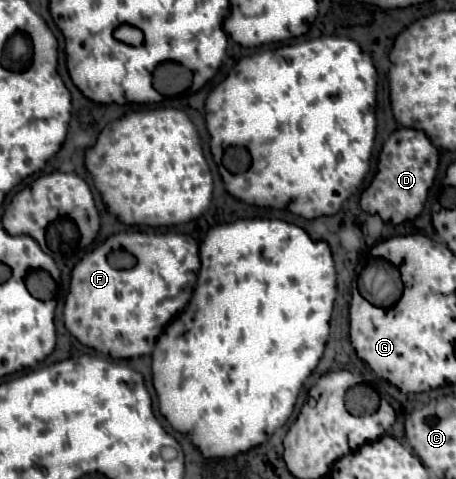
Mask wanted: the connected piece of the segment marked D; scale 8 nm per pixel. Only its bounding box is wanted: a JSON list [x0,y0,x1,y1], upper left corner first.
[361,128,439,224]

